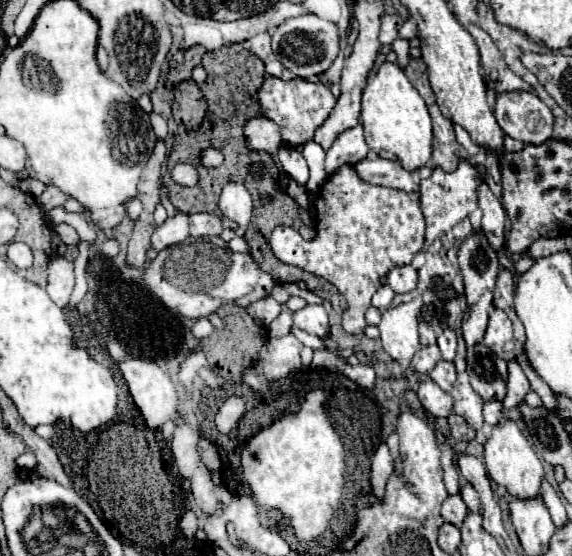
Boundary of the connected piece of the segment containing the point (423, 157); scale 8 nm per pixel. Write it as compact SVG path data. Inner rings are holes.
M384 62L362 92L362 126L368 146L382 158L400 162L406 170L422 168L432 156L432 124L428 108L396 62Z

